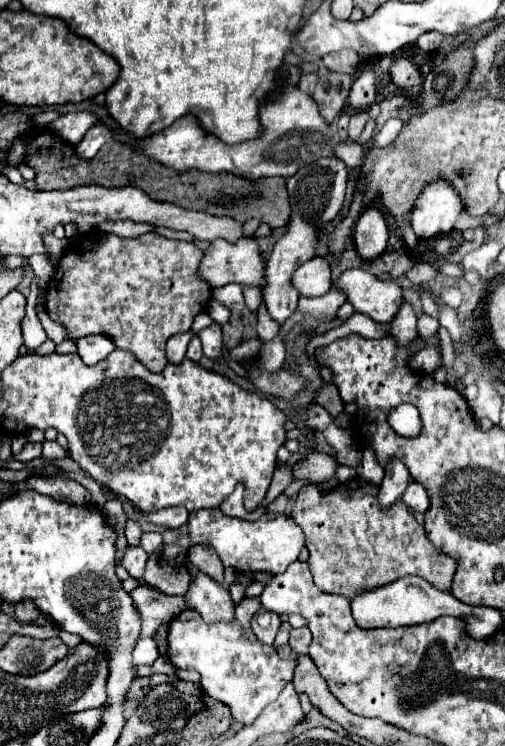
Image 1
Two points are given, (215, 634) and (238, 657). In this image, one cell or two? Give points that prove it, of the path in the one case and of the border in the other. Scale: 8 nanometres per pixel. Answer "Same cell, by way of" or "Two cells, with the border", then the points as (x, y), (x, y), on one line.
Same cell, by way of (228, 645), (244, 652)

